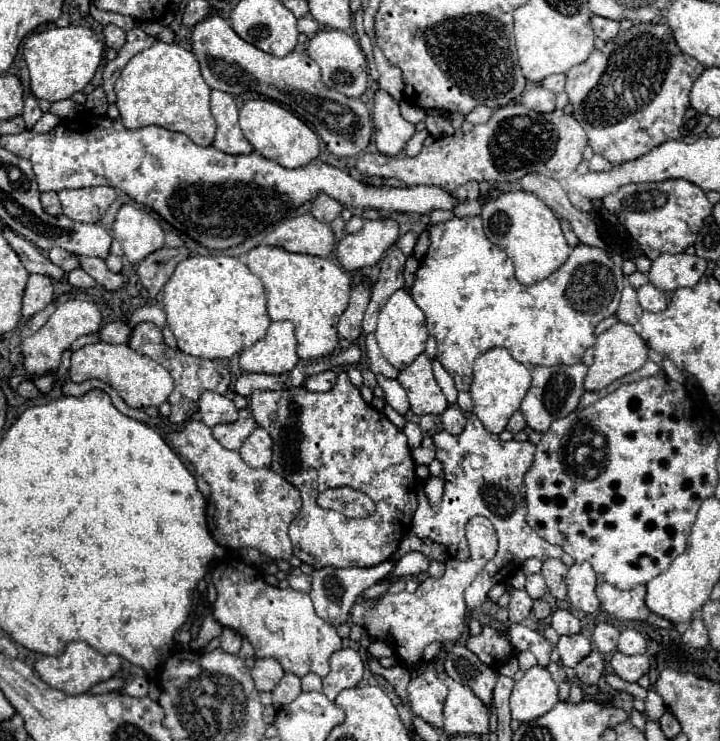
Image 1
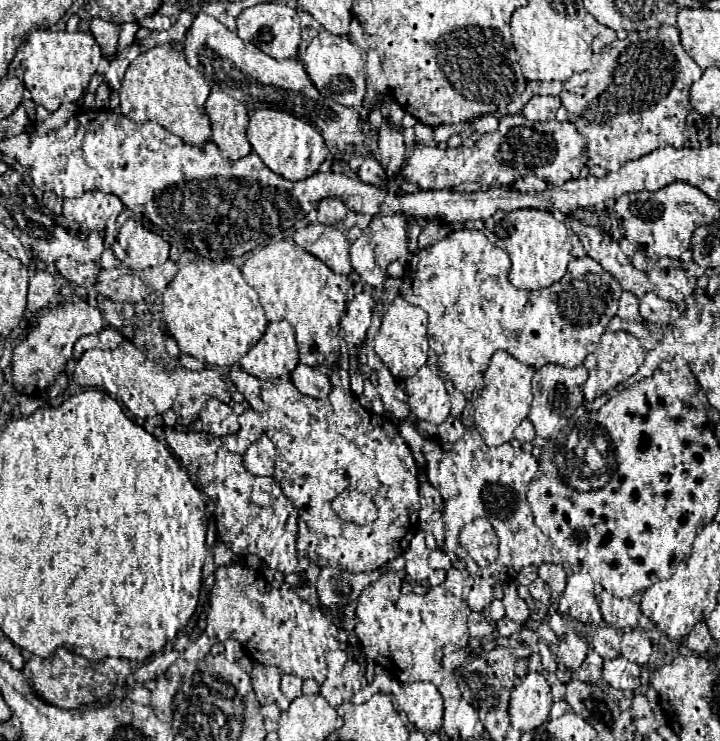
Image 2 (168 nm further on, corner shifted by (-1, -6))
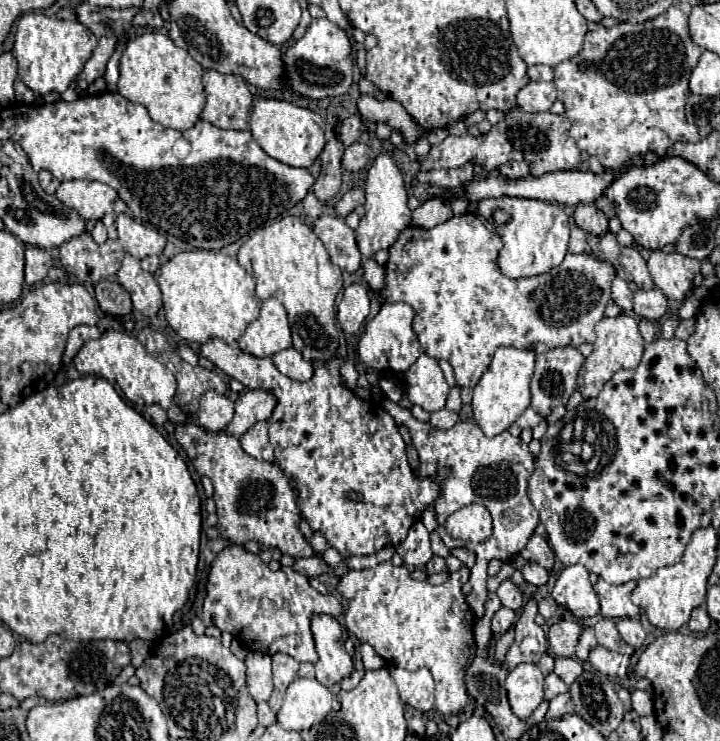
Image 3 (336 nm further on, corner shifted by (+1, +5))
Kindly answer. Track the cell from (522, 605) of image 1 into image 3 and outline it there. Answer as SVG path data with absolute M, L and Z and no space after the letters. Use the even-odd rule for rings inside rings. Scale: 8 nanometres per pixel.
M506 579L506 581L502 581L500 583L500 587L498 587L498 597L500 597L500 601L502 601L502 605L504 607L508 607L508 609L520 609L522 605L524 605L524 597L522 597L522 591L510 581L510 579Z

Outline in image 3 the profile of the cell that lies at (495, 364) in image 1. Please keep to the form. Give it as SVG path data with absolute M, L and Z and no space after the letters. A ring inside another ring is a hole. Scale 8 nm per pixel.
M498 347L488 371L482 375L474 387L472 413L482 433L488 437L500 435L506 431L530 405L530 379L534 373L534 353L520 351L514 347Z

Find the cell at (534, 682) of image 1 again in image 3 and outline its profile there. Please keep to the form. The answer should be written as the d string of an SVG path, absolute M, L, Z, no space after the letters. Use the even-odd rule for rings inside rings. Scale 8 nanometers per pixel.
M522 663L506 677L508 701L514 715L526 721L544 699L544 675L532 663Z

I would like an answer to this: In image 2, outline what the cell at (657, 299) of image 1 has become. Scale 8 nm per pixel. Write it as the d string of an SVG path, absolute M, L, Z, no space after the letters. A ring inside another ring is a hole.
M648 292L642 298L638 298L638 306L640 306L640 316L646 322L650 322L650 324L668 324L672 302L658 298L654 292Z

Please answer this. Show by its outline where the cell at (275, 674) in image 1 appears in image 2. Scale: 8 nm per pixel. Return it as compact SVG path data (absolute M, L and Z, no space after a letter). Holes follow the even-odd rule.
M254 664L252 672L250 672L250 684L254 688L256 700L264 706L270 702L276 702L276 698L280 696L280 674L274 666L266 666L266 664Z

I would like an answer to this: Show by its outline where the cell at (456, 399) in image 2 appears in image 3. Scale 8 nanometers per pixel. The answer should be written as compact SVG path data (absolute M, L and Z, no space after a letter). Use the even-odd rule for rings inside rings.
M454 385L454 387L450 389L450 393L448 393L446 409L450 409L450 411L460 411L460 407L462 407L462 401L460 401L460 387Z

